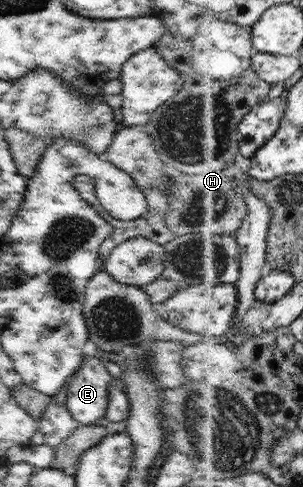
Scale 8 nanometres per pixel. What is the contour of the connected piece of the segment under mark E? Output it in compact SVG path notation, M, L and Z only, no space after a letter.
M86 357L66 384L66 407L76 422L94 425L105 418L113 377L98 357Z

